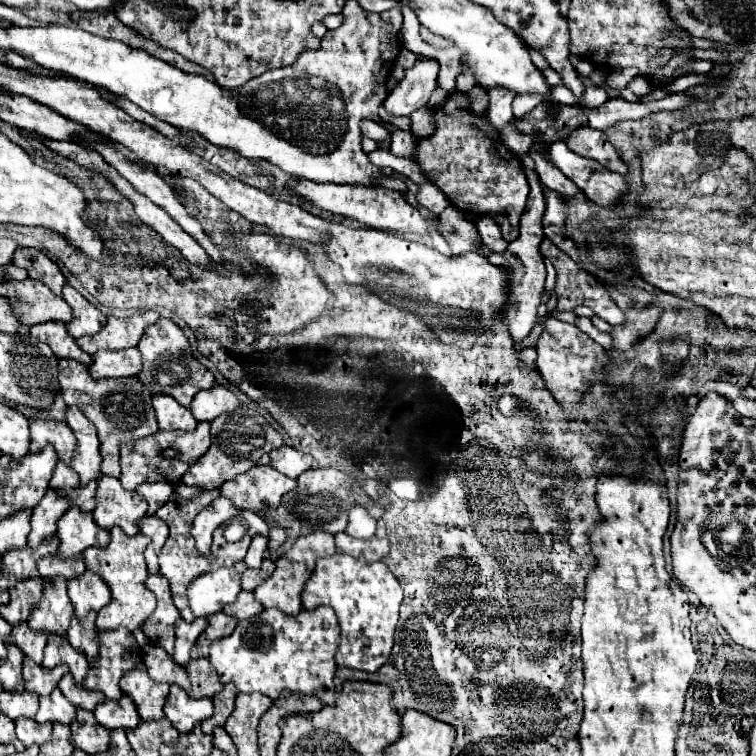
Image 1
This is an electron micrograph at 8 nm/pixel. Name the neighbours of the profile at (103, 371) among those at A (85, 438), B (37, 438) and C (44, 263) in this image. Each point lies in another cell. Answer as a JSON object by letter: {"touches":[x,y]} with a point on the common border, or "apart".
{"A":"apart","B":"apart","C":"apart"}

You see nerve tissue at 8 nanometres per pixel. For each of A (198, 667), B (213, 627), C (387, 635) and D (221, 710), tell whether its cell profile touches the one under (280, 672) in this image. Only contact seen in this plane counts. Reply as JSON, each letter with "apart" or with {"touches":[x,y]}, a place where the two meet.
{"A":{"touches":[215,670]},"B":{"touches":[227,635]},"C":{"touches":[338,623]},"D":{"touches":[233,684]}}

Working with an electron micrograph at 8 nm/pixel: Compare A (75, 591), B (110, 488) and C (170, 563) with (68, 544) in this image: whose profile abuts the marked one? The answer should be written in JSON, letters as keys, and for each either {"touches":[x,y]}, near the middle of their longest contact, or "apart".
{"A":"apart","B":{"touches":[96,524]},"C":"apart"}

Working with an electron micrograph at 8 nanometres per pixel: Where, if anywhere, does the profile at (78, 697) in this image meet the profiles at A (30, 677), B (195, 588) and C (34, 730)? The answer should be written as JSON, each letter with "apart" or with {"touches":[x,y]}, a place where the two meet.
{"A":{"touches":[61,678]},"B":"apart","C":"apart"}

